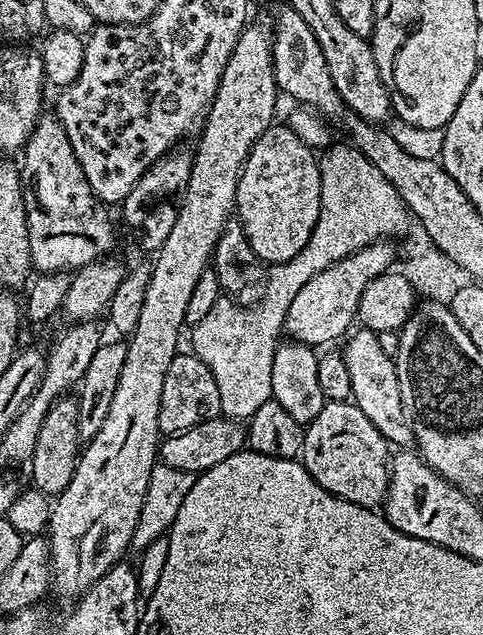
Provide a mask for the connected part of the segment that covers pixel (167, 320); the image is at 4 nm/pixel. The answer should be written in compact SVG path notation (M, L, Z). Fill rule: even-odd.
M253 23L242 28L232 49L232 57L228 57L228 65L220 77L216 97L211 101L201 124L202 136L198 139L198 151L193 152L192 169L188 185L178 204L176 225L172 225L172 233L168 233L164 245L153 256L148 289L144 293L144 306L140 308L140 321L136 321L136 329L128 336L124 369L120 372L120 382L116 384L116 394L112 396L108 417L104 417L100 433L96 433L96 437L89 439L81 448L76 473L68 489L57 496L50 512L48 542L52 591L62 599L77 600L92 584L100 581L104 573L108 573L117 563L127 558L126 550L131 550L141 506L144 505L144 497L148 493L149 478L154 465L160 459L160 393L164 393L164 377L168 377L168 365L172 365L175 355L180 351L178 334L182 327L184 331L188 300L192 297L192 289L201 273L211 264L214 247L220 239L225 221L231 218L235 210L234 198L242 172L242 162L246 160L255 141L275 122L274 106L280 100L280 92L272 69L272 31L267 24L265 27L262 23Z

